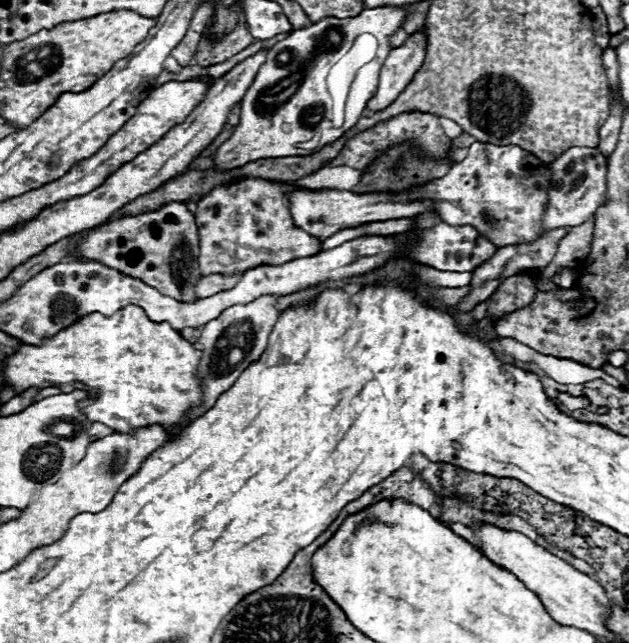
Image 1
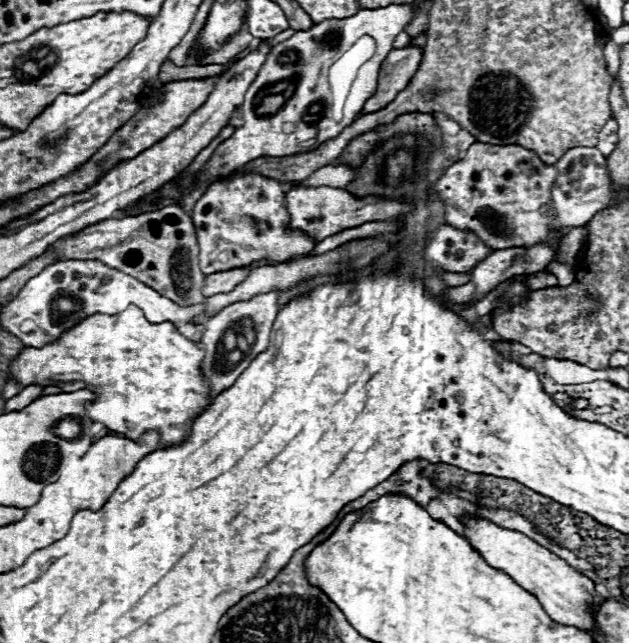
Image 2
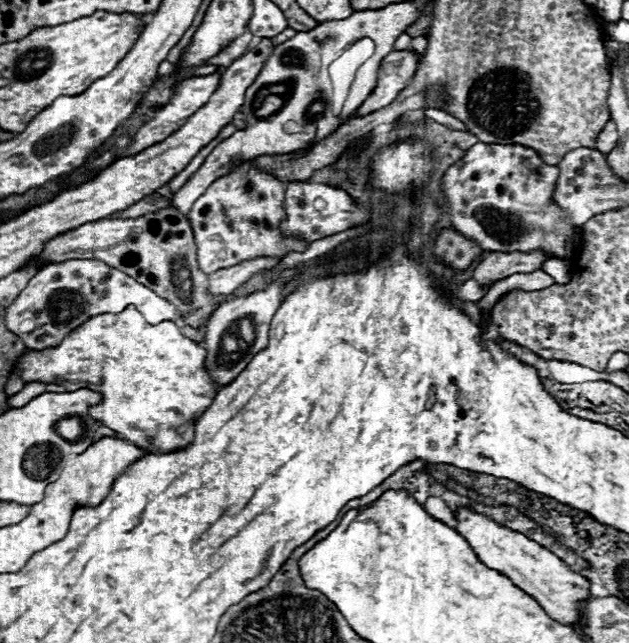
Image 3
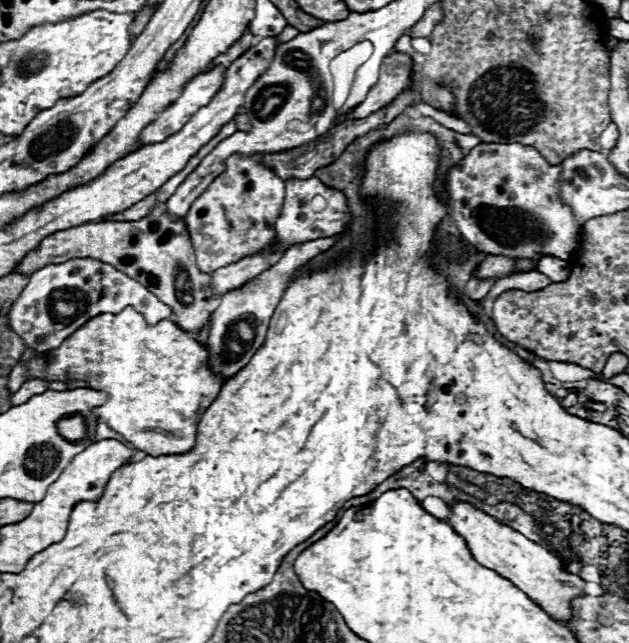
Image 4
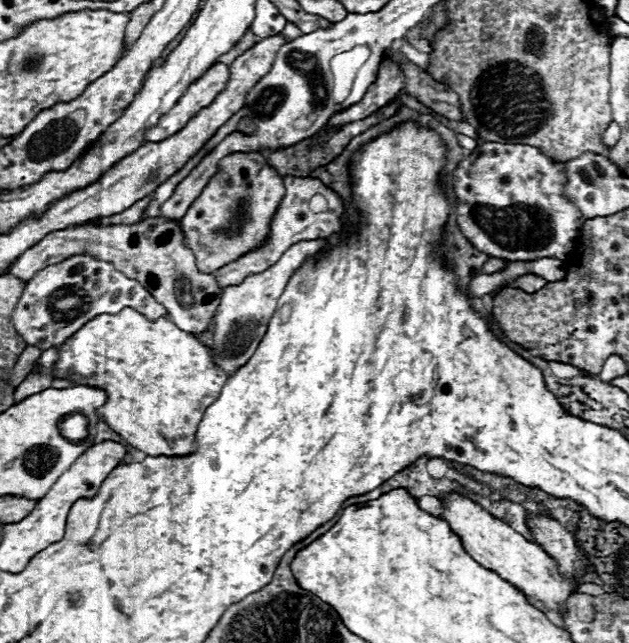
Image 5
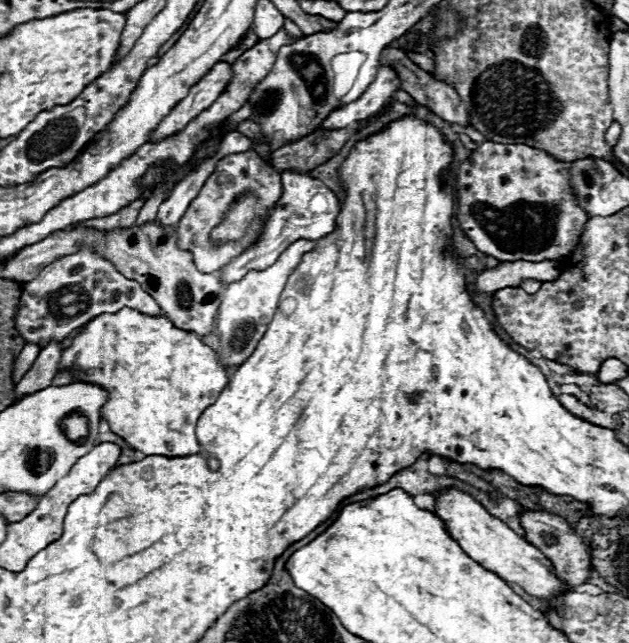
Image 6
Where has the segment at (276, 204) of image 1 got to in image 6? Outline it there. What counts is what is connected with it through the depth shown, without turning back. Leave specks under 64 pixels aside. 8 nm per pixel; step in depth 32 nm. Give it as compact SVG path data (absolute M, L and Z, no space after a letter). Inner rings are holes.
M250 150L250 152L238 152L238 154L230 154L230 156L224 156L220 162L218 162L218 168L214 170L214 176L210 176L210 180L206 180L206 184L202 186L202 192L190 202L190 208L186 210L186 216L182 216L182 220L178 222L178 244L180 248L186 248L192 252L194 256L194 264L200 272L216 272L220 270L222 266L226 266L232 258L240 256L248 246L252 246L264 226L266 226L266 220L268 220L268 212L276 206L276 202L280 200L282 196L282 180L280 180L280 174L270 166L266 164L258 152ZM244 192L252 192L256 196L256 202L254 202L254 222L252 222L252 228L250 228L250 234L244 236L242 240L238 242L226 242L222 244L220 248L214 248L212 242L210 242L210 232L214 226L218 226L226 214L226 210L230 208L230 204L234 204L234 200L238 196L242 196Z

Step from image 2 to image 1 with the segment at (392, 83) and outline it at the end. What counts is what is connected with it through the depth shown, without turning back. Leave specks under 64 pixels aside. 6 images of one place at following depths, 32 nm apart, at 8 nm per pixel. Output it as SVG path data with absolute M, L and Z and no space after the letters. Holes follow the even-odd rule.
M414 32L406 42L388 52L388 58L380 70L380 84L376 96L368 102L370 110L384 110L398 94L408 86L426 56L426 34Z

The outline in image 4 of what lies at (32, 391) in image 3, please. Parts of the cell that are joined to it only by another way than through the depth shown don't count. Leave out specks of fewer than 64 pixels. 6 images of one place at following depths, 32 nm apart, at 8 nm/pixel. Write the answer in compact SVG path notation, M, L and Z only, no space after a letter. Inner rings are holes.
M26 380L26 382L22 384L22 388L12 396L12 406L20 406L20 404L24 404L26 400L30 400L32 396L46 392L46 390L48 390L48 384L50 384L50 382L46 382L46 380Z

